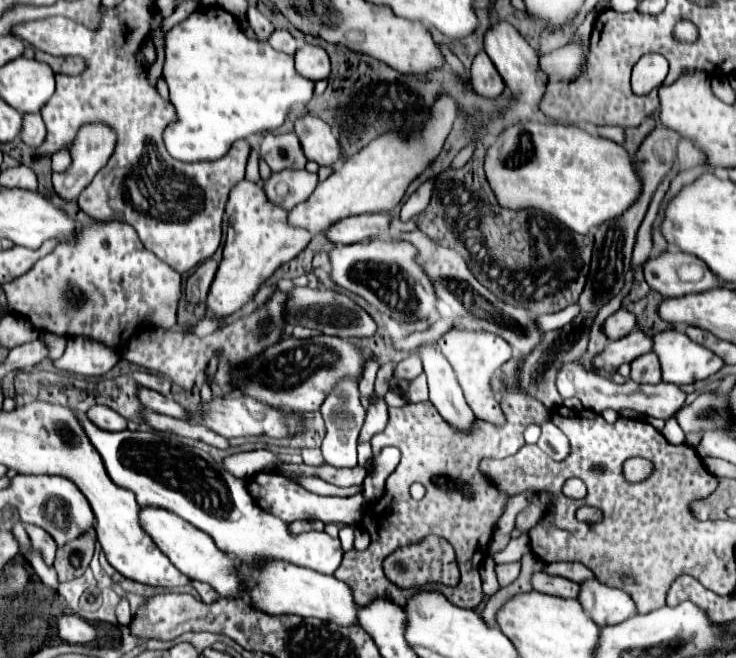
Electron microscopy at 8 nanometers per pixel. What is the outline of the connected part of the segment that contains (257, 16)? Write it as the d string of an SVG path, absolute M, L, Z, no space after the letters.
M254 6L248 8L248 22L250 22L250 26L252 26L252 30L260 42L268 40L270 34L274 32L274 26L270 24L270 20L266 20Z

